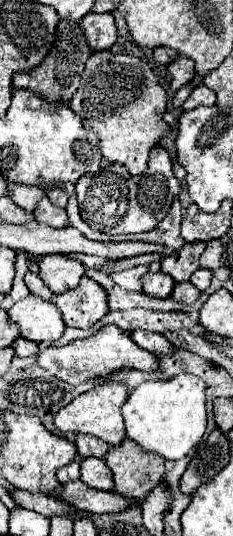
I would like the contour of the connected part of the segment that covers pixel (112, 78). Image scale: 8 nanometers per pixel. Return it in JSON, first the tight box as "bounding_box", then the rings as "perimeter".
{"bounding_box":[70,53,170,175],"perimeter":[[[92,53],[82,71],[82,85],[70,101],[70,109],[82,119],[82,125],[100,137],[100,149],[110,163],[120,163],[130,175],[142,175],[148,169],[148,155],[158,145],[170,125],[162,119],[168,95],[152,73],[146,59],[124,53]]]}

